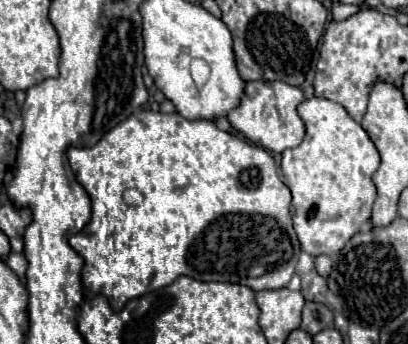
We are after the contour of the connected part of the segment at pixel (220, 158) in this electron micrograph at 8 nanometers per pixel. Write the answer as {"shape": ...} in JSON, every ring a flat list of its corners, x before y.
{"shape":[[139,110,137,114,131,114,127,120,119,122,113,130,109,130,95,146,69,148,67,158,69,158,69,164,75,172,75,176,77,176,77,182,87,190,87,194,91,198,91,220,85,224,85,228,81,232,77,232,69,238,69,244,85,260,83,270,81,270,83,286,91,292,107,296,113,310,121,312,123,306,131,298,139,298,147,292,153,292,161,286,167,286,177,276,191,276,191,278,203,280,203,282,211,282,211,280,235,282,235,284,245,284,245,286,253,288,255,292,259,292,259,290,285,288,289,284,291,276,295,274,295,266,297,266,301,250,299,250,299,240,295,236,291,216,289,216,291,192,279,180,277,166,265,148,261,148,245,138,223,132,209,120,185,120,177,112,161,114,161,112,151,112,151,110]]}

